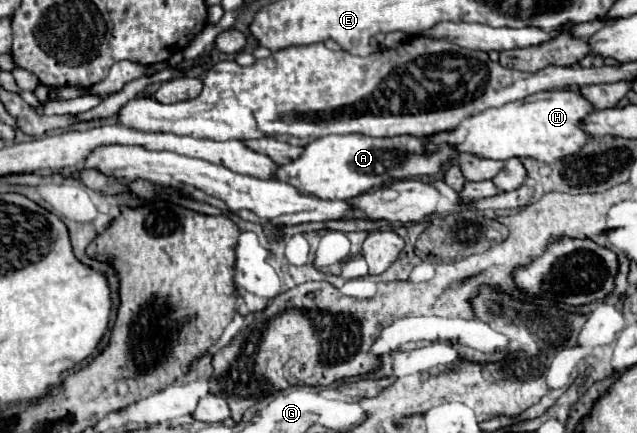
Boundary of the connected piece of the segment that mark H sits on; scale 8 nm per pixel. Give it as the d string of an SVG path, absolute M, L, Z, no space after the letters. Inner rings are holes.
M577 89L541 91L503 105L501 109L487 109L477 117L461 121L461 125L451 131L437 133L433 139L457 145L459 153L481 153L481 157L497 157L503 161L511 157L533 157L543 163L555 163L567 155L577 155L589 141L589 133L585 133L581 123L593 111L593 103Z

